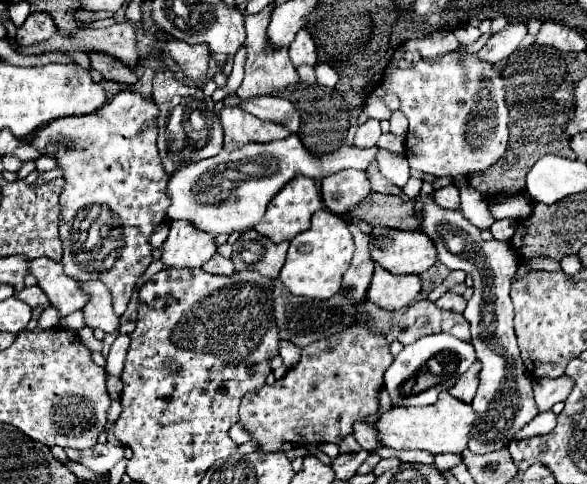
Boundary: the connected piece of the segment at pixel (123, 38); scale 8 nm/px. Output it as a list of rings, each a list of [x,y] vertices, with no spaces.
[[[114,24],[110,28],[82,28],[70,36],[62,36],[60,32],[50,42],[44,42],[40,46],[18,46],[18,52],[22,54],[42,54],[52,50],[82,50],[82,52],[106,52],[114,54],[118,60],[128,62],[134,66],[138,62],[138,50],[136,50],[136,28],[132,24]]]

